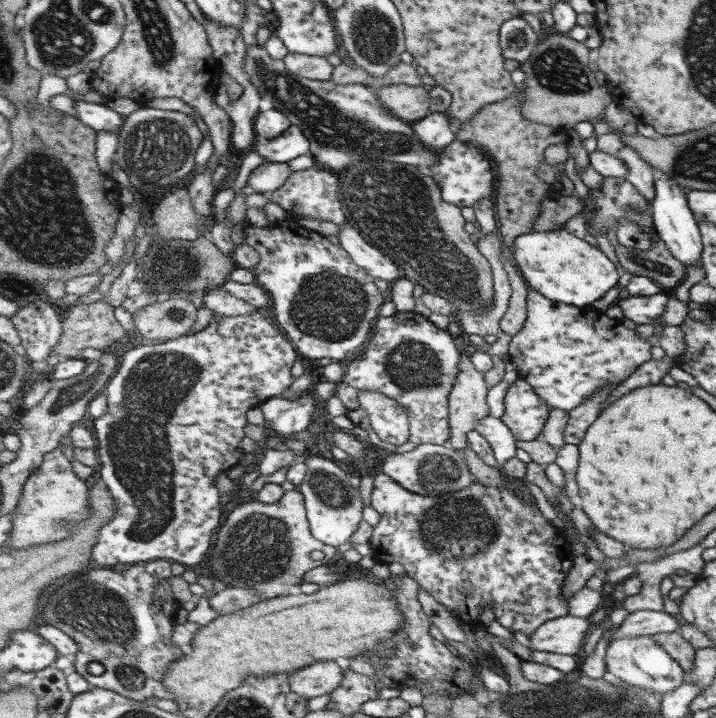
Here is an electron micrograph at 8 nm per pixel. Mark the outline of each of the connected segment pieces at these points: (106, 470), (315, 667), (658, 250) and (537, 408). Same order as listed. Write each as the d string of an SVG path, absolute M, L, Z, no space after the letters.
M260 309L254 313L243 316L225 316L220 319L212 319L207 327L192 333L183 335L176 339L171 339L160 344L139 345L126 352L121 358L118 372L106 386L108 394L108 409L102 417L94 419L94 433L98 441L97 452L99 456L99 475L109 492L115 498L116 516L109 524L106 524L100 532L99 540L94 548L93 563L99 568L110 568L123 565L147 564L150 561L159 561L160 559L169 559L171 562L177 562L181 565L189 564L189 568L193 568L193 564L203 562L205 558L209 558L208 554L212 549L213 536L216 536L217 528L220 528L219 522L223 518L221 512L221 492L215 486L215 480L221 473L228 475L230 478L233 473L242 470L243 460L247 451L243 449L242 441L245 438L245 426L247 426L247 412L251 408L257 408L265 404L273 397L283 394L291 384L293 384L293 364L299 360L299 352L294 344L283 334L275 321L271 320L265 312Z
M322 660L306 666L292 674L290 683L297 694L315 698L330 694L344 679L344 663L335 660Z
M617 243L615 249L619 263L623 266L624 271L630 272L634 276L642 276L650 278L657 283L661 288L673 288L683 280L685 276L685 267L677 259L671 256L668 248L660 244L651 244L646 251L639 251L635 248L627 248L622 244Z
M521 378L509 386L505 397L505 414L502 416L502 422L513 432L517 441L533 441L542 434L550 412L553 409L536 392L533 387Z

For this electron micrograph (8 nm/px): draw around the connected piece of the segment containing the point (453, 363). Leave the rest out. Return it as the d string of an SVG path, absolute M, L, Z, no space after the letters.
M397 312L393 316L380 316L376 319L375 330L372 331L371 340L367 343L362 356L350 362L346 375L336 384L335 394L349 410L361 410L360 392L372 390L382 392L389 398L398 400L407 410L410 418L409 443L396 446L382 439L372 428L372 424L363 424L363 428L371 434L371 442L385 448L385 451L393 453L407 453L416 450L422 445L448 445L451 441L450 428L450 394L454 389L459 374L459 361L463 354L457 350L457 344L453 340L454 335L447 330L437 328L428 317L421 316L417 312Z

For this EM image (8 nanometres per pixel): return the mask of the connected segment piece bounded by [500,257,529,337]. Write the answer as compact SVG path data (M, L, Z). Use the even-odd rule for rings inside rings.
M502 257L506 271L511 279L513 294L510 300L510 307L500 322L500 327L505 334L515 336L526 323L528 317L528 296L529 284L523 276L517 261L506 260Z

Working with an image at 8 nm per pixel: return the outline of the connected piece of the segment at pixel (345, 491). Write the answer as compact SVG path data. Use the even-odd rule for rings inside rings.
M321 456L303 458L307 464L307 478L299 486L306 499L306 510L310 519L310 527L315 538L332 548L343 546L357 532L359 522L364 519L365 504L359 488L351 486L351 474L347 474L334 460Z

